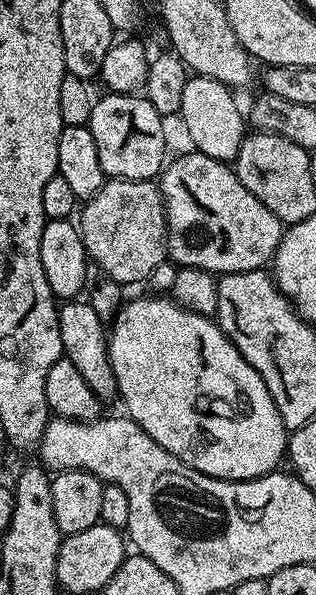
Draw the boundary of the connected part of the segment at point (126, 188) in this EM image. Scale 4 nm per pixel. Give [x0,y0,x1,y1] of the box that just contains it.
[79,180,166,287]

